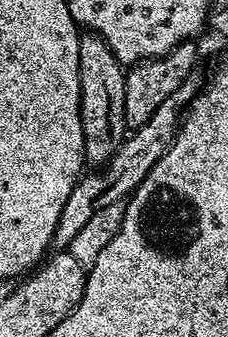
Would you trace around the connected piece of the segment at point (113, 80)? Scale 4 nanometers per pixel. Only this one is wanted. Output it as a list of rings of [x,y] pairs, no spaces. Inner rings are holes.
[[[88,31],[81,33],[79,43],[81,122],[83,123],[85,160],[90,166],[104,166],[127,136],[127,126],[123,115],[125,74],[126,70],[120,59],[111,51],[111,47],[107,47],[107,43],[99,34]]]

